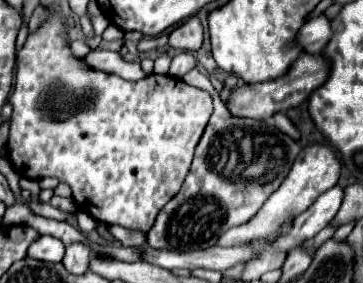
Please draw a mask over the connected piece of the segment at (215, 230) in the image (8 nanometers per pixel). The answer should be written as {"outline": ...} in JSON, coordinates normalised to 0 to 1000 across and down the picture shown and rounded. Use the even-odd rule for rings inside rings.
{"outline":[[[543,240],[521,247],[504,283],[592,332],[592,389],[493,686],[449,728],[421,806],[405,820],[405,862],[416,876],[537,883],[592,869],[609,827],[686,784],[713,749],[730,707],[774,657],[824,544],[824,509],[741,431],[636,410],[576,276]]]}

